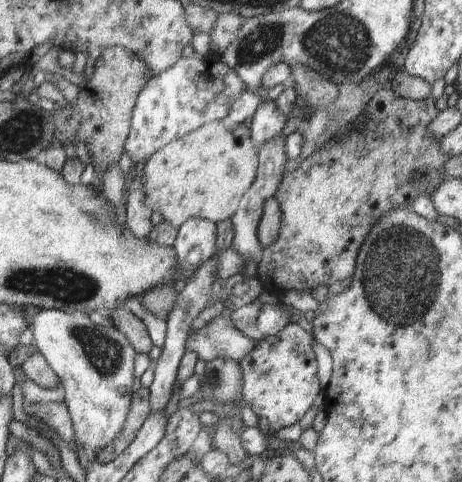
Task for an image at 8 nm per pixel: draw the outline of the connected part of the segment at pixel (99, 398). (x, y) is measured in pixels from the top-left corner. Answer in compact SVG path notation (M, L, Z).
M59 309L38 310L34 313L30 329L32 329L33 341L38 351L45 357L48 365L64 386L64 403L74 427L76 447L82 445L85 453L94 453L97 456L124 429L134 393L132 389L135 379L134 361L138 351L134 349L134 345L130 345L130 341L115 326L106 327L94 324L82 312L66 313Z

